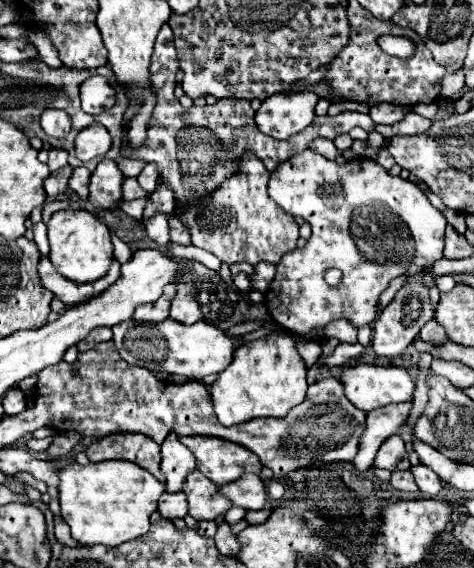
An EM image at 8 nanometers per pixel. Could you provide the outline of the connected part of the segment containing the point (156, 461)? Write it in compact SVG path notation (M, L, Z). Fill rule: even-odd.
M110 433L100 441L92 441L86 447L86 455L92 463L126 459L148 469L156 479L164 479L164 473L160 471L160 445L142 433Z

